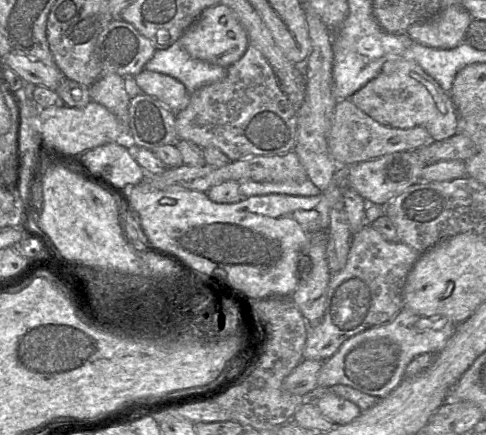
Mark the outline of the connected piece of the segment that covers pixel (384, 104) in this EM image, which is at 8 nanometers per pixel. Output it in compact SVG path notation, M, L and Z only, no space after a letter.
M395 57L388 60L380 73L354 93L350 100L368 116L387 127L424 127L431 141L448 139L459 132L459 116L450 93L445 92L412 59Z

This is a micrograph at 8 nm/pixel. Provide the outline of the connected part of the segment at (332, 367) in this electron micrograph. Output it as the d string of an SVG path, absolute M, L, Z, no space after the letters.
M403 309L391 321L346 340L332 357L323 362L318 375L318 386L344 385L377 398L385 398L404 379L408 364L419 355L438 354L446 346L457 326L446 317L429 318Z

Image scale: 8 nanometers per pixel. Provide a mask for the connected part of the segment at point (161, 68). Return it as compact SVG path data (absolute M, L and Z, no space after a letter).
M179 39L167 49L156 50L145 69L177 79L190 94L226 75L226 68L191 57Z

